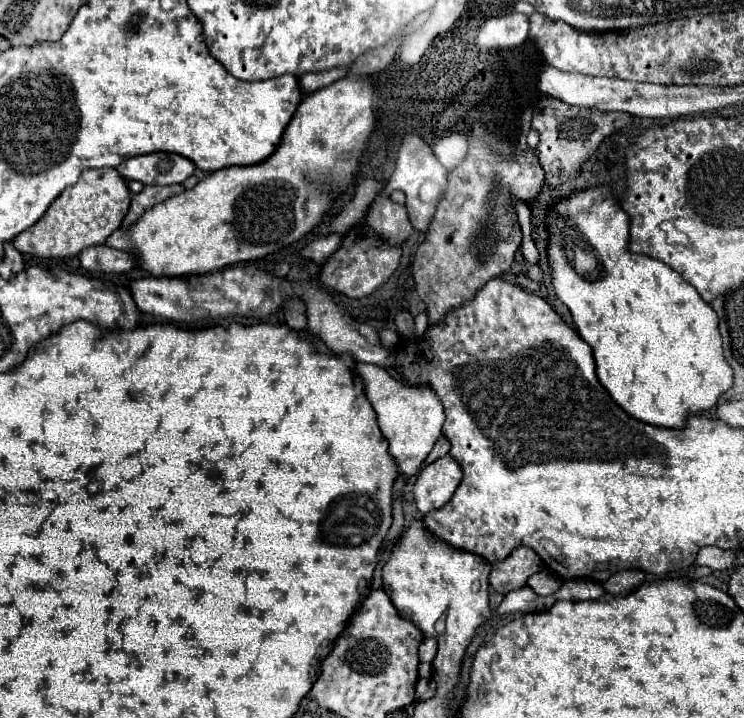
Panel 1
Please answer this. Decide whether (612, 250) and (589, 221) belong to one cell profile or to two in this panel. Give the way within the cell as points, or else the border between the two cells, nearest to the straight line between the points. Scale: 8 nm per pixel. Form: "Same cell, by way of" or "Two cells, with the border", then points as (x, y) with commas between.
Same cell, by way of (608, 240)

